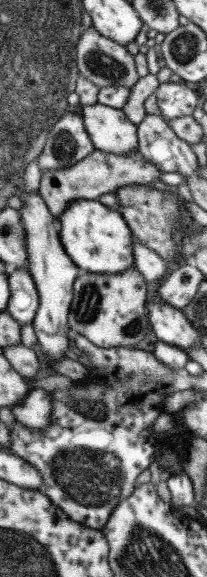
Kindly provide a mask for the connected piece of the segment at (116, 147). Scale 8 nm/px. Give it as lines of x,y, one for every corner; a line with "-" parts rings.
94,103
82,106
80,116
94,149
112,154
137,150
136,123
128,121
120,109

